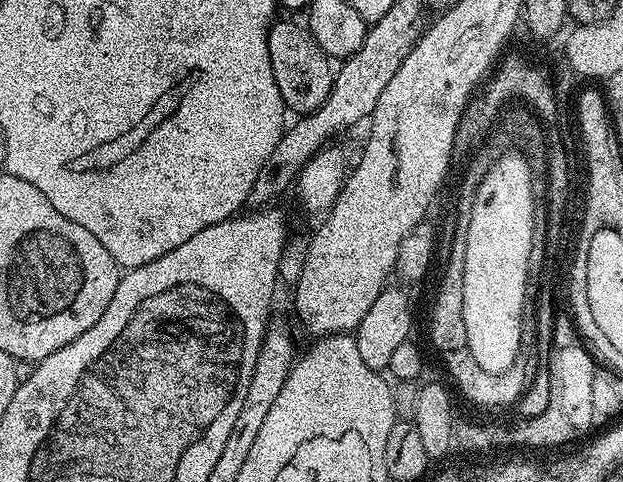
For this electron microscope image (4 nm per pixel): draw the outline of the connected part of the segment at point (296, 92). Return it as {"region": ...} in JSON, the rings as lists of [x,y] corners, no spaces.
{"region":[[[275,21],[268,32],[268,56],[272,60],[272,76],[276,76],[276,88],[280,88],[287,111],[295,110],[295,115],[301,116],[319,110],[326,103],[336,70],[332,59],[316,44],[303,23],[301,26],[298,22]]]}

